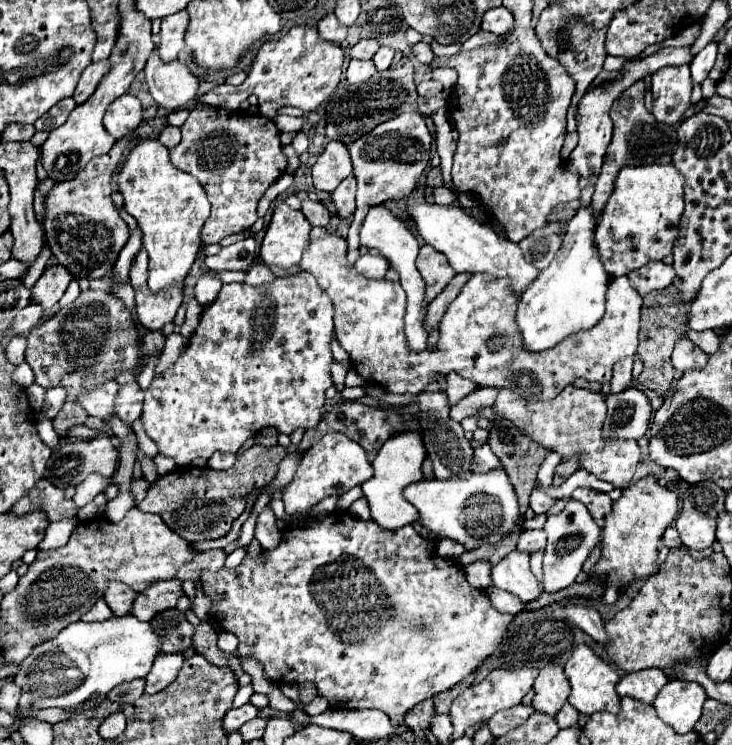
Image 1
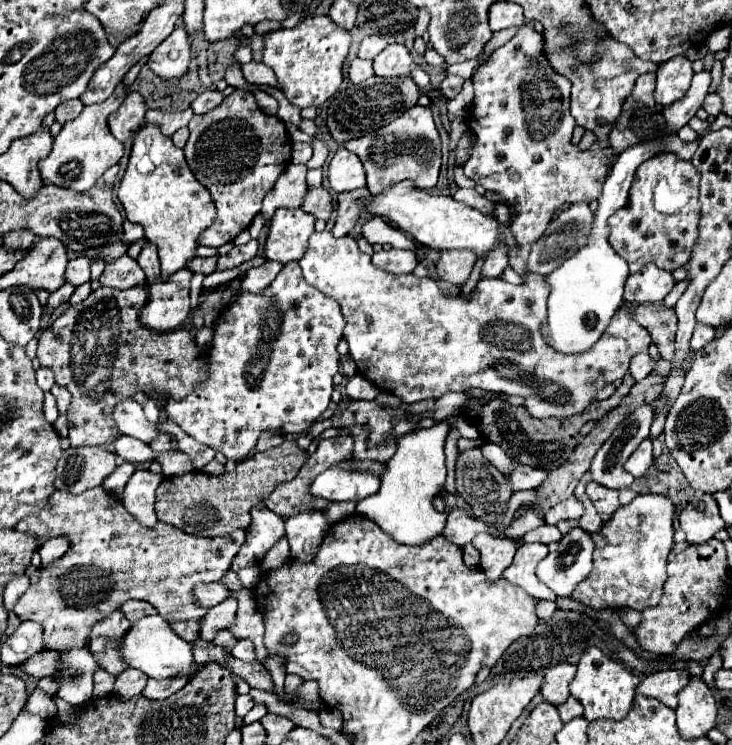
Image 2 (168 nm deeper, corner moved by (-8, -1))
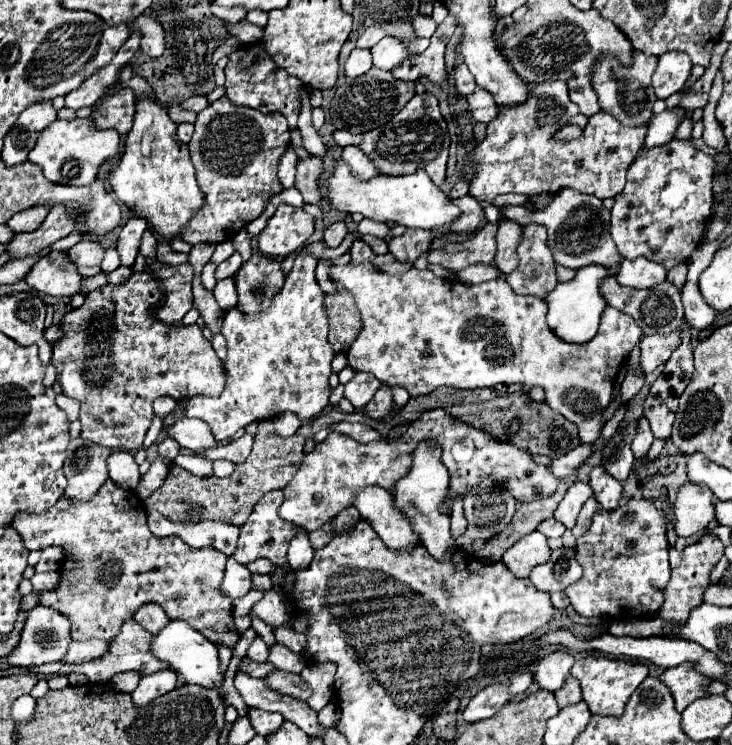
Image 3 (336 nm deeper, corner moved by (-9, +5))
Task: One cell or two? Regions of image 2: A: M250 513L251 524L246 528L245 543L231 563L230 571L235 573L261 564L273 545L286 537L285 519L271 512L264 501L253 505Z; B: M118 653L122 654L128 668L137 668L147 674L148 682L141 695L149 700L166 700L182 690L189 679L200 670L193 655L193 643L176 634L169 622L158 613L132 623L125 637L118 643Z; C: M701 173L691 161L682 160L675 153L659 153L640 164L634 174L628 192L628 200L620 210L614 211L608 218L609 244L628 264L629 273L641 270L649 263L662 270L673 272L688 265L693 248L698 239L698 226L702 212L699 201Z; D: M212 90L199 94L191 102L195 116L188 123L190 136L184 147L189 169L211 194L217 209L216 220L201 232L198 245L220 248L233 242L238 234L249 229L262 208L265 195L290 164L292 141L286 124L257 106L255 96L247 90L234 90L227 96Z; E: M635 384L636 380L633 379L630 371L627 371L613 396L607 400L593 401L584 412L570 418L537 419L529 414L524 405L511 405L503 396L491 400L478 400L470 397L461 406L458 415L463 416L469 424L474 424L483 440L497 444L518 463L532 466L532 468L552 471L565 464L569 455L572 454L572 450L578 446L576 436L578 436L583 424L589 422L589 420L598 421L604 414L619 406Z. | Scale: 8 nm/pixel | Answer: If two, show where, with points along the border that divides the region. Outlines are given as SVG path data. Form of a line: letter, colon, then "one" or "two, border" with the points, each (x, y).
A: one
B: two, border (148, 678), (162, 679), (185, 676), (188, 679)
C: one
D: two, border (224, 98), (211, 110), (195, 115)
E: one

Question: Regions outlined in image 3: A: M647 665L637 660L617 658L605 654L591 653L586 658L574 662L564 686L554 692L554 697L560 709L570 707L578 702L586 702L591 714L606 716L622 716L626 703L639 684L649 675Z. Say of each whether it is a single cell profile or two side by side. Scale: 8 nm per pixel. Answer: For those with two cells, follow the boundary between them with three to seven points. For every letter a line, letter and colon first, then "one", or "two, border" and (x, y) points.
A: two, border (569, 675), (578, 682), (583, 700)

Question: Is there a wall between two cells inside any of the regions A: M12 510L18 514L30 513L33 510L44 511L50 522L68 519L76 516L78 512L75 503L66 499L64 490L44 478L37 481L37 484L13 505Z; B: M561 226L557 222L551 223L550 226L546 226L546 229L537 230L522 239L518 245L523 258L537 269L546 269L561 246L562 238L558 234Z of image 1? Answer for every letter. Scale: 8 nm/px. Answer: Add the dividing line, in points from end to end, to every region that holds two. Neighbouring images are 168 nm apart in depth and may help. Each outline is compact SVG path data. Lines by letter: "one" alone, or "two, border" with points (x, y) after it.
A: one
B: one

